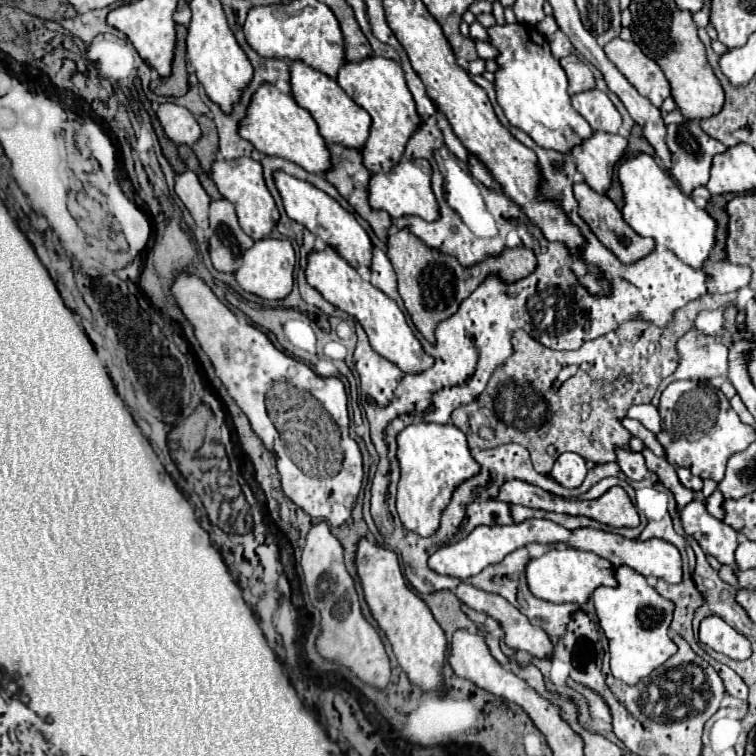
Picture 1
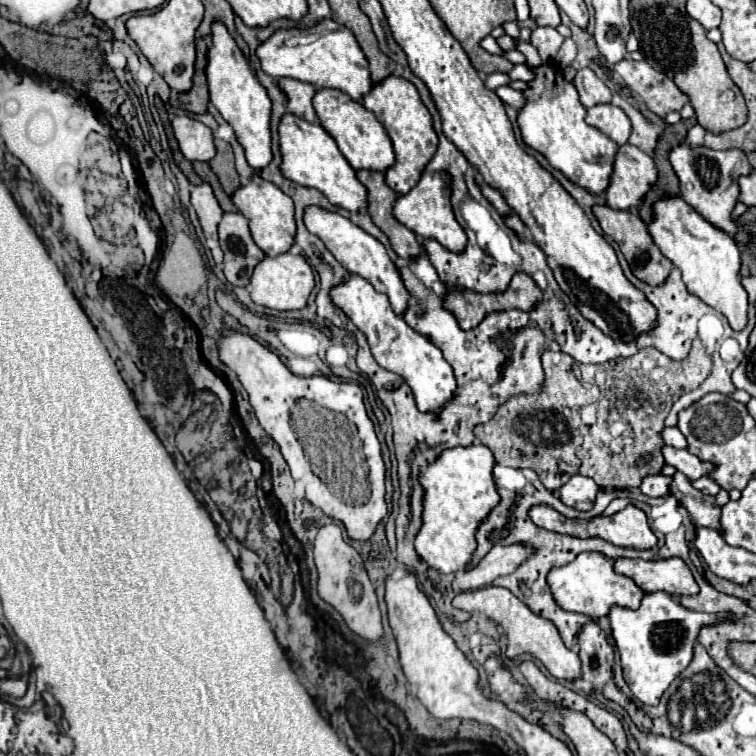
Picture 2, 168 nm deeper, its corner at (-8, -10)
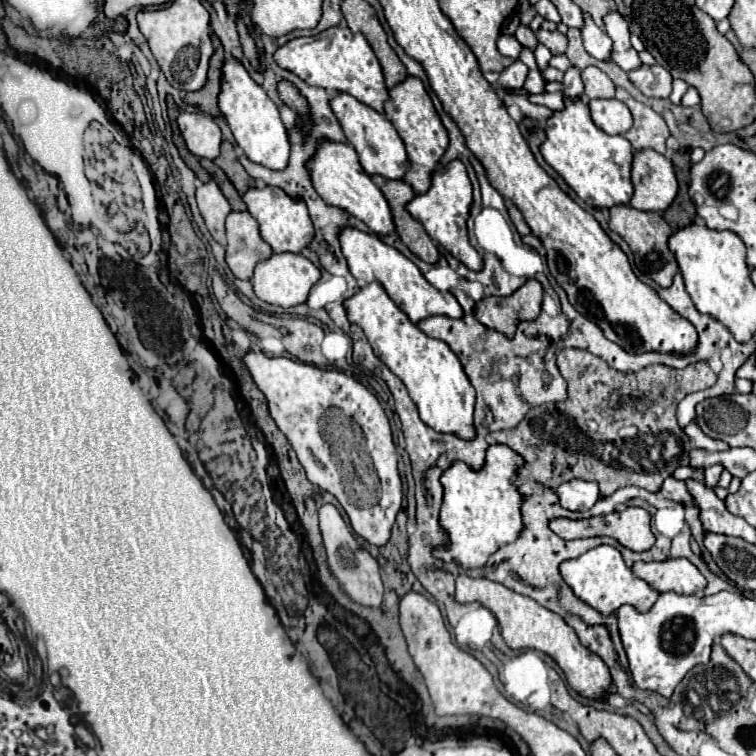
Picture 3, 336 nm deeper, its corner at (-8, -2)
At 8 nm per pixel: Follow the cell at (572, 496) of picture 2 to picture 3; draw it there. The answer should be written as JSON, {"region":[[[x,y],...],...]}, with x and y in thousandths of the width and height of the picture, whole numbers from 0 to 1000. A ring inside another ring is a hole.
{"region":[[[755,634],[750,639],[742,639],[734,652],[739,655],[742,668],[753,676],[776,676],[792,660],[790,639],[774,634]]]}

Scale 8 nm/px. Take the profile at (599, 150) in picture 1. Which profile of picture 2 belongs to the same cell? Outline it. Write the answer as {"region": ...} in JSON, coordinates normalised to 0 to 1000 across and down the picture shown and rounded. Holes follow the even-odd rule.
{"region":[[[832,189],[821,192],[813,208],[808,242],[800,253],[803,271],[819,279],[845,274],[858,250],[866,245],[869,234],[869,221],[856,202],[845,200]]]}

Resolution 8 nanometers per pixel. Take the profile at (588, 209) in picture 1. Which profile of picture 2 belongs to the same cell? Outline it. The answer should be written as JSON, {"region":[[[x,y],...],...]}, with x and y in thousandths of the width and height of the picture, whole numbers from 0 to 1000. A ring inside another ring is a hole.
{"region":[[[787,271],[784,274],[784,282],[798,303],[800,311],[806,311],[819,327],[821,327],[821,335],[827,337],[832,353],[837,356],[837,364],[858,377],[877,377],[882,364],[888,361],[890,356],[890,348],[877,340],[877,335],[872,332],[872,327],[866,327],[864,316],[861,316],[861,308],[856,306],[856,298],[848,292],[843,276],[829,276],[829,279],[813,279],[803,271]]]}

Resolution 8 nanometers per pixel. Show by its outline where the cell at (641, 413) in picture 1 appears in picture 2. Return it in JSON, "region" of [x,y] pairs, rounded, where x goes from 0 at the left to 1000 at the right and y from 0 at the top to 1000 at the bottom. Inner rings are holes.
{"region":[[[880,565],[880,567],[877,567],[877,573],[874,573],[874,578],[877,578],[877,581],[880,581],[880,586],[882,586],[882,589],[888,589],[888,591],[909,594],[909,581],[906,581],[906,575],[903,575],[896,565]]]}

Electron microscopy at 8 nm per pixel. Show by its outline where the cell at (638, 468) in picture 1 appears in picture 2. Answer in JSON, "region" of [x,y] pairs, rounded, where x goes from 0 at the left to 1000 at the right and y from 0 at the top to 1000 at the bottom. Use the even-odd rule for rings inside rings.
{"region":[[[858,628],[848,639],[848,649],[856,657],[880,657],[885,655],[885,644],[888,644],[888,631],[882,628]]]}

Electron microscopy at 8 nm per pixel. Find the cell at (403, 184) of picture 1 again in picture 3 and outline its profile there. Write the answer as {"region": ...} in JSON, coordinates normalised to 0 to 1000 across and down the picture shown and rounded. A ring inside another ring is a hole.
{"region":[[[597,213],[589,221],[578,221],[570,231],[570,247],[560,258],[549,258],[536,274],[544,282],[546,290],[560,295],[562,306],[573,319],[586,324],[602,343],[607,343],[615,353],[634,358],[636,356],[636,337],[623,327],[618,313],[618,287],[620,287],[620,271],[623,271],[626,250],[623,239],[618,234],[615,218],[610,213]]]}

